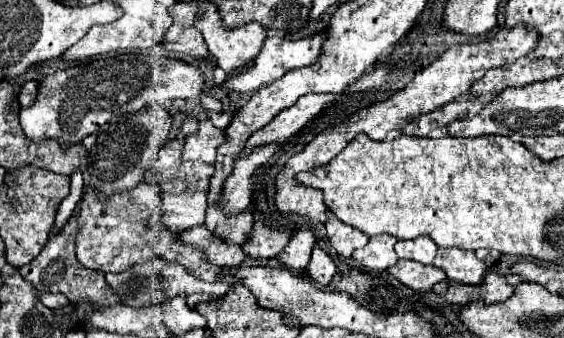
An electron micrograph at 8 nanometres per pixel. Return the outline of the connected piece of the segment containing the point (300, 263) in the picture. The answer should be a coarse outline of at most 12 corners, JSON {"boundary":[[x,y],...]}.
{"boundary":[[297,230],[279,260],[297,272],[309,264],[315,234]]}

